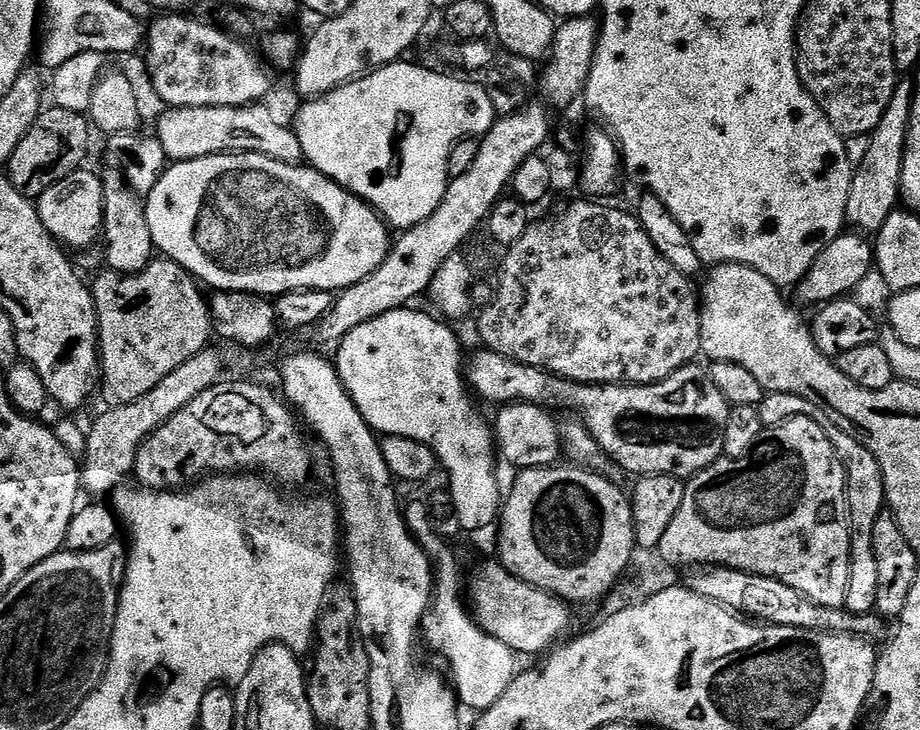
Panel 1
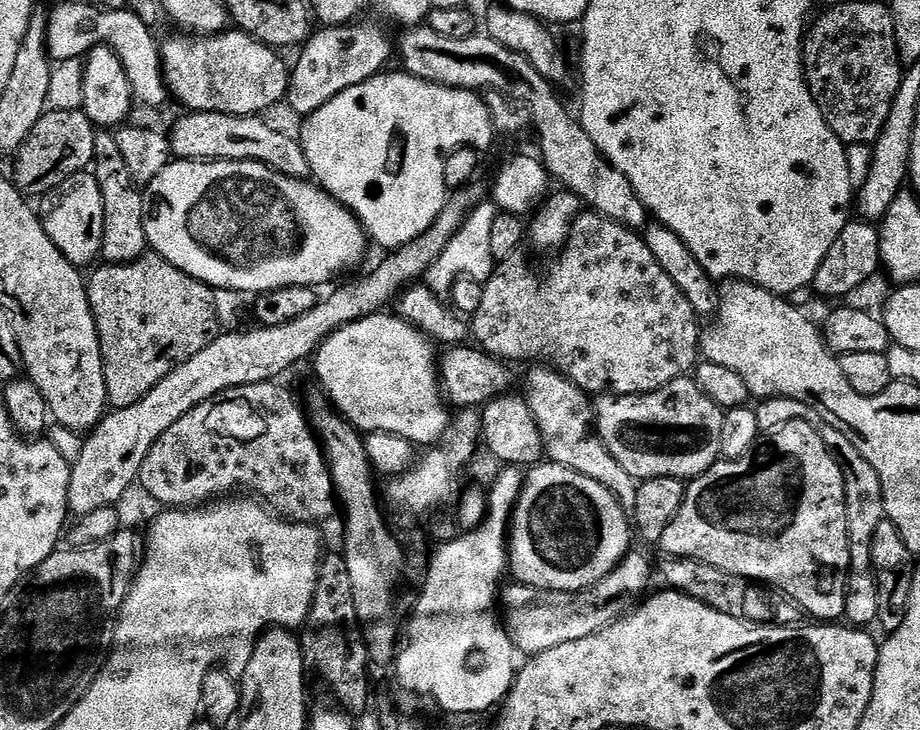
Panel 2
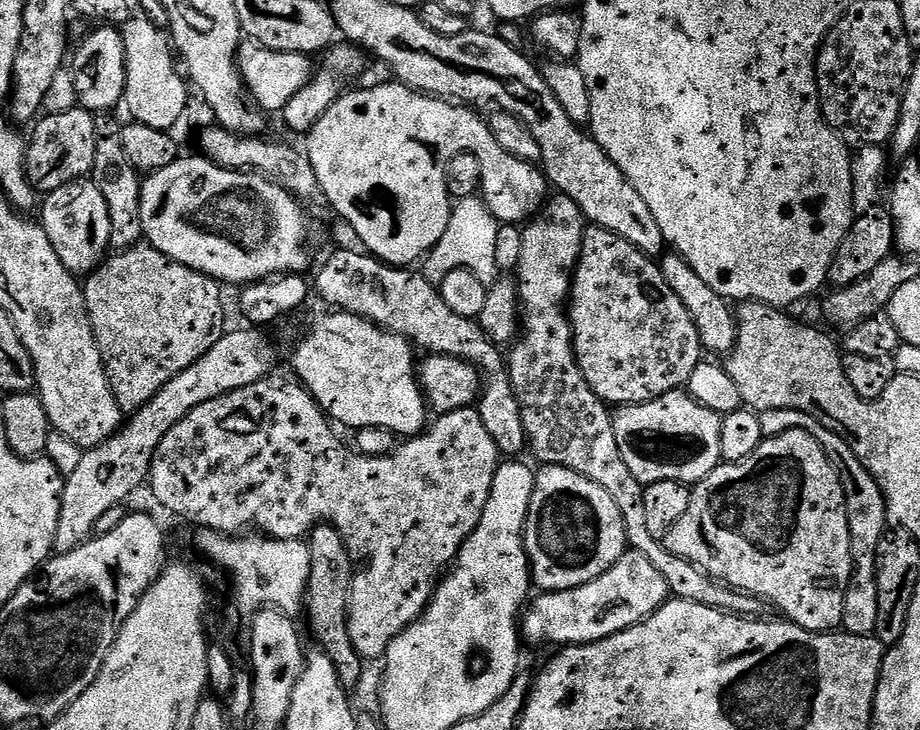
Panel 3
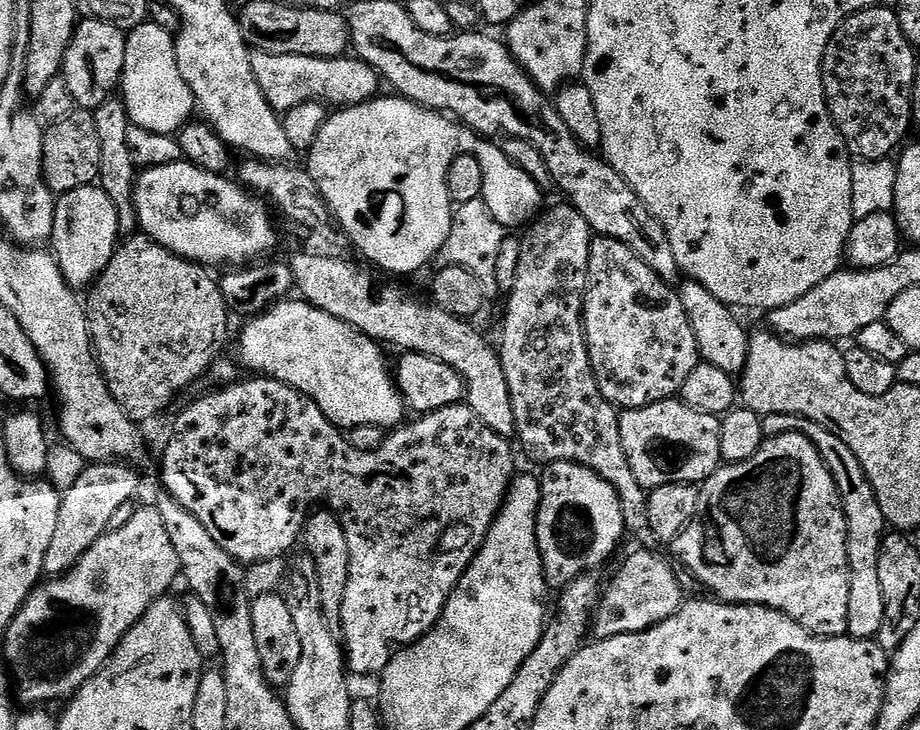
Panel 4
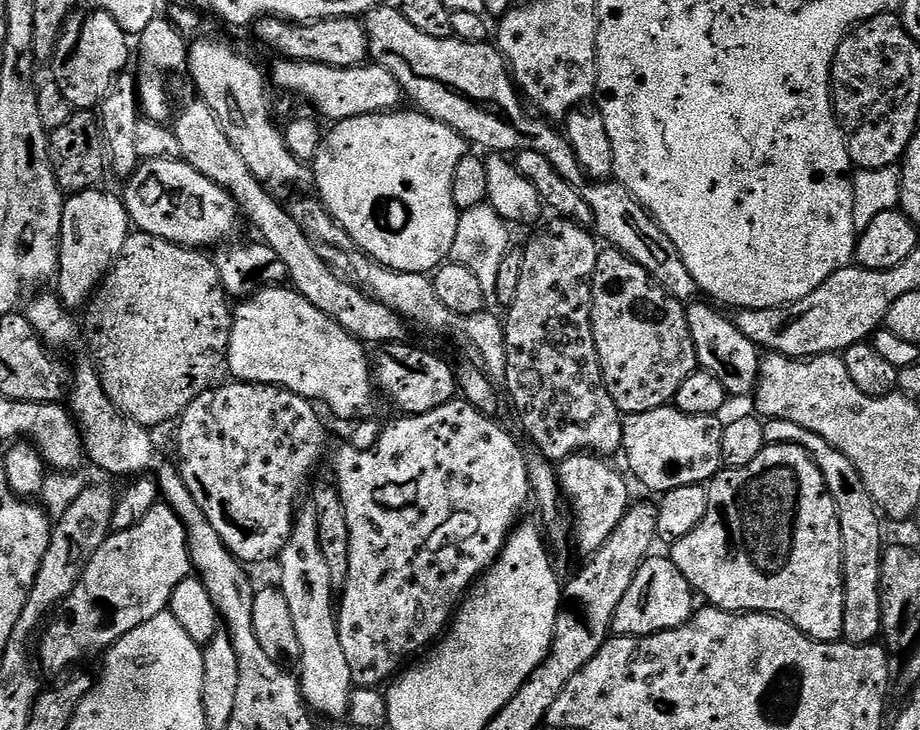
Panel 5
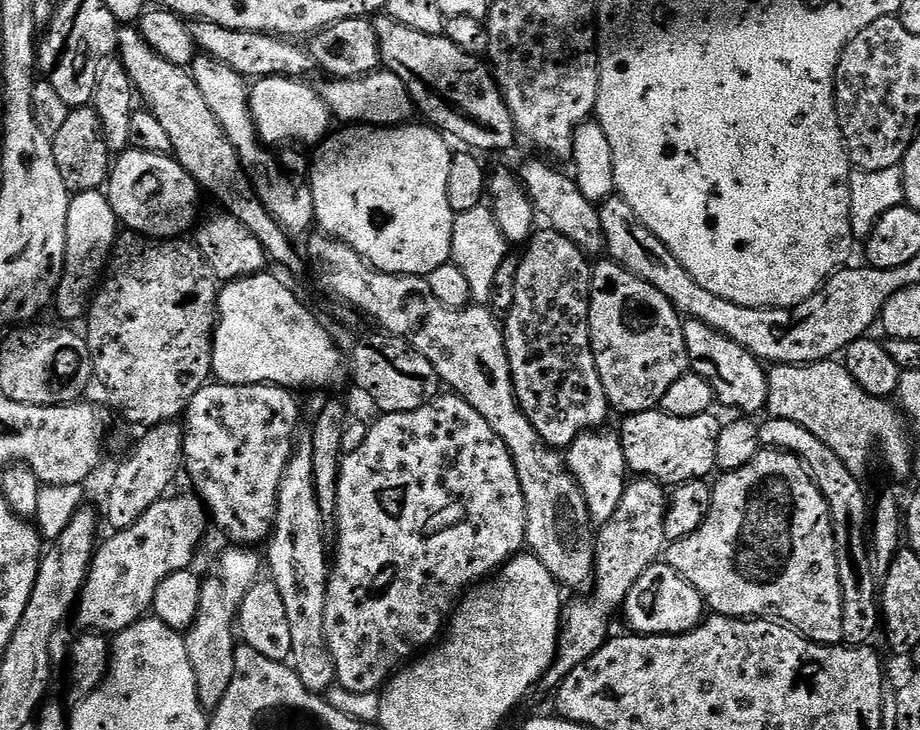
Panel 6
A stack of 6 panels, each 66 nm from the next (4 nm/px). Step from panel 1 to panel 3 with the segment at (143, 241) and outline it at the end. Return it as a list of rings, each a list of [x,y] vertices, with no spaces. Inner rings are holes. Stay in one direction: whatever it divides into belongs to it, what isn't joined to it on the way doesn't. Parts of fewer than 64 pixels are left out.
[[[100,114],[96,116],[96,145],[94,146],[94,166],[90,178],[102,190],[102,198],[106,198],[106,206],[110,210],[110,245],[113,249],[123,250],[133,248],[135,244],[144,240],[142,230],[142,206],[140,205],[140,186],[142,183],[141,173],[137,172],[135,166],[124,149],[124,138],[122,135],[122,124],[115,120],[115,115]]]

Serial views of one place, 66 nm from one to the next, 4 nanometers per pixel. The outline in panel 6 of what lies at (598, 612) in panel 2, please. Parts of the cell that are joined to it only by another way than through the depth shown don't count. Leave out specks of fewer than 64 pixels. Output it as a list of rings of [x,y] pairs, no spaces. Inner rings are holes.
[[[667,562],[650,565],[630,586],[630,594],[626,594],[622,605],[622,616],[633,633],[642,636],[677,636],[698,627],[706,616],[706,605],[703,598],[686,582],[686,578],[673,570]]]

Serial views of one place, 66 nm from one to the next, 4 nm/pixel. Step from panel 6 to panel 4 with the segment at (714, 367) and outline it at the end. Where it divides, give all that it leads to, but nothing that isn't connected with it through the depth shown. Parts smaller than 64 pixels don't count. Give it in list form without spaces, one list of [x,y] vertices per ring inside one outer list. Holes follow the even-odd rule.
[[[691,278],[685,279],[683,282],[685,284],[679,285],[678,288],[680,301],[686,310],[686,318],[694,330],[701,361],[710,366],[718,366],[718,370],[722,370],[728,376],[739,377],[740,373],[744,371],[748,357],[749,329],[744,329],[740,325],[739,318],[736,317],[739,315],[717,296],[710,294],[710,290],[706,290],[706,286],[702,286],[697,280]]]

